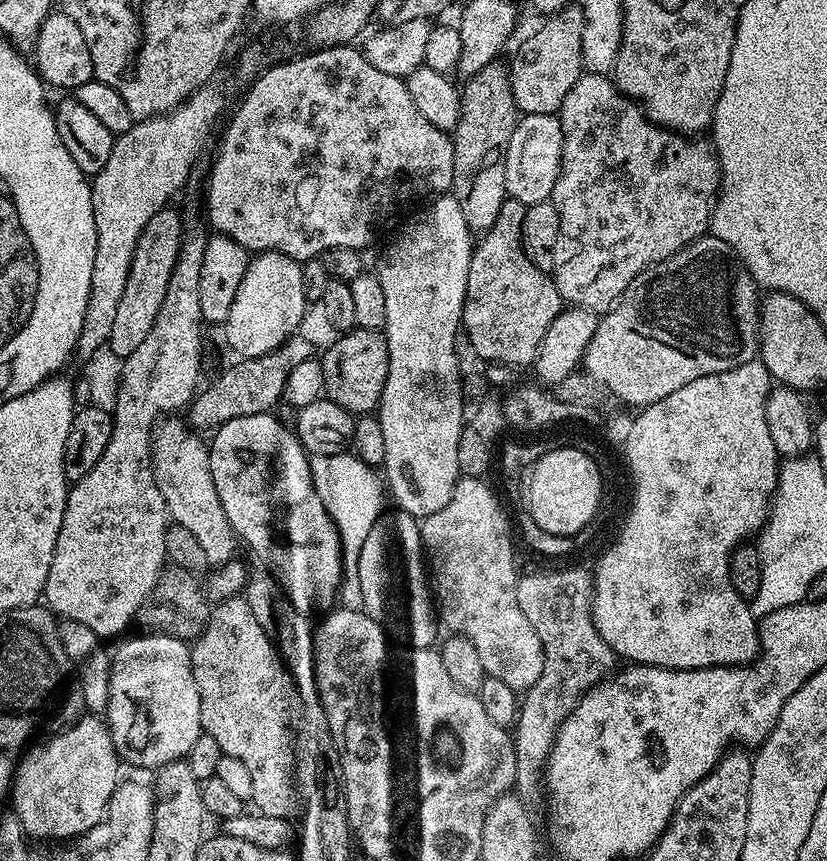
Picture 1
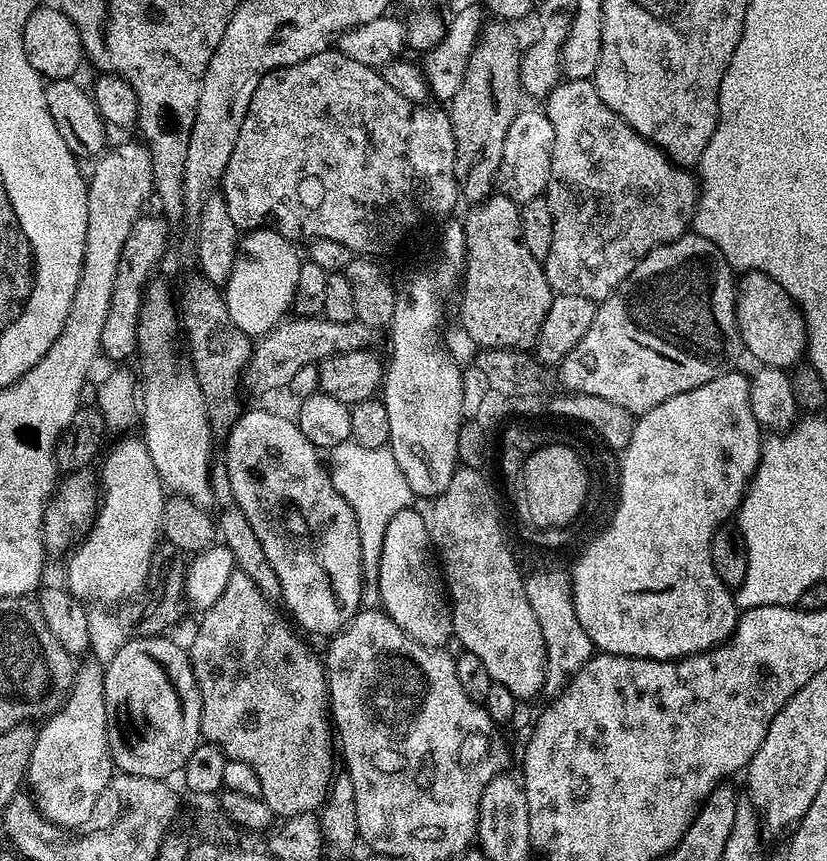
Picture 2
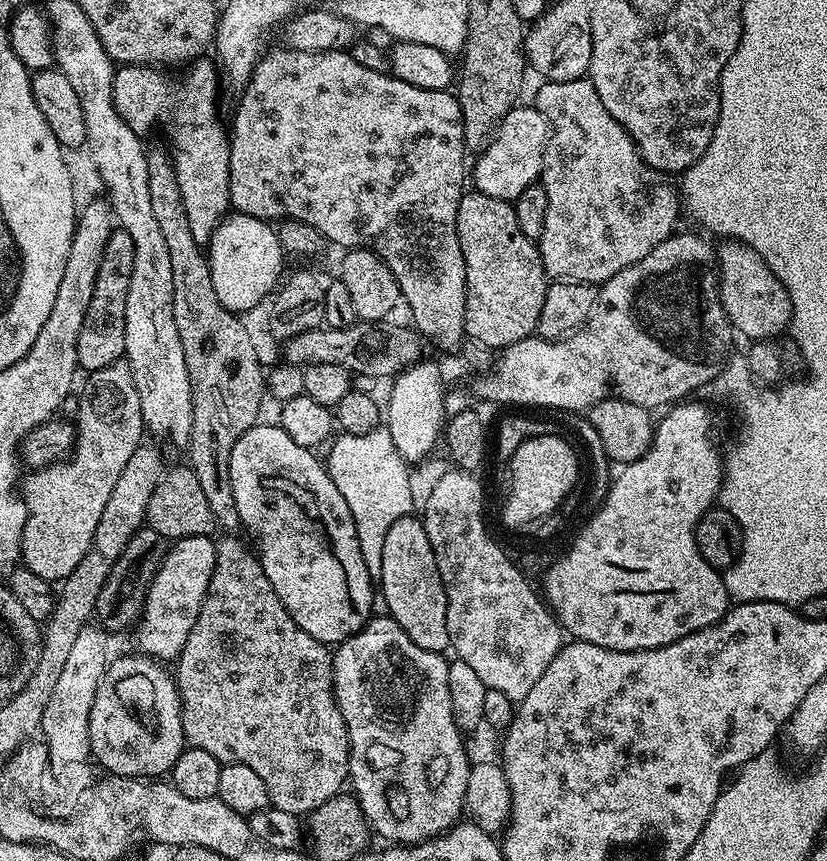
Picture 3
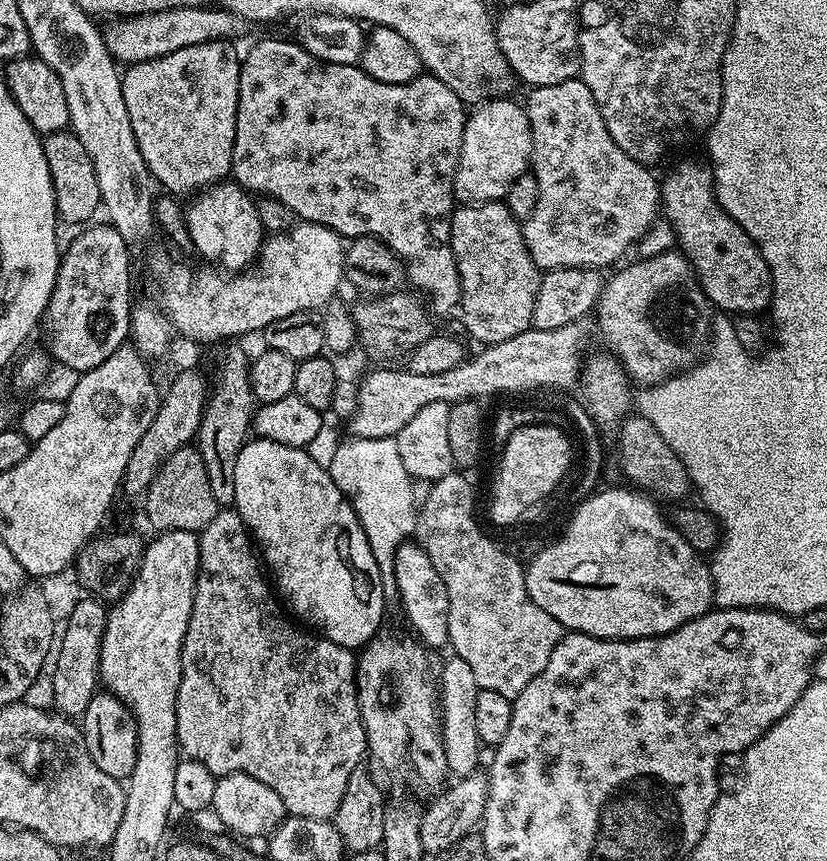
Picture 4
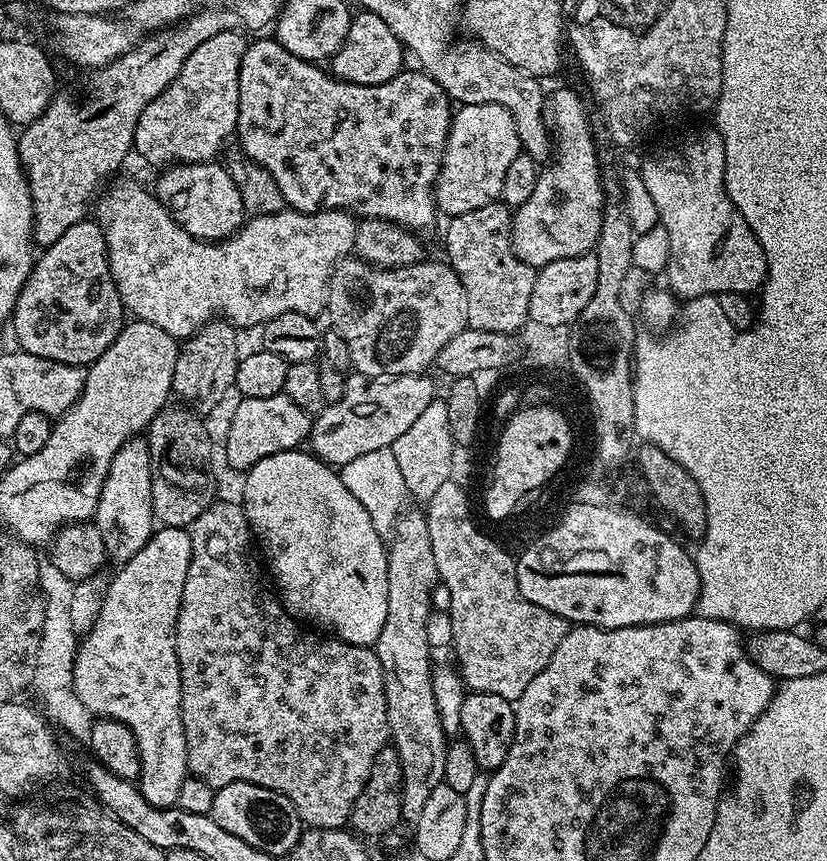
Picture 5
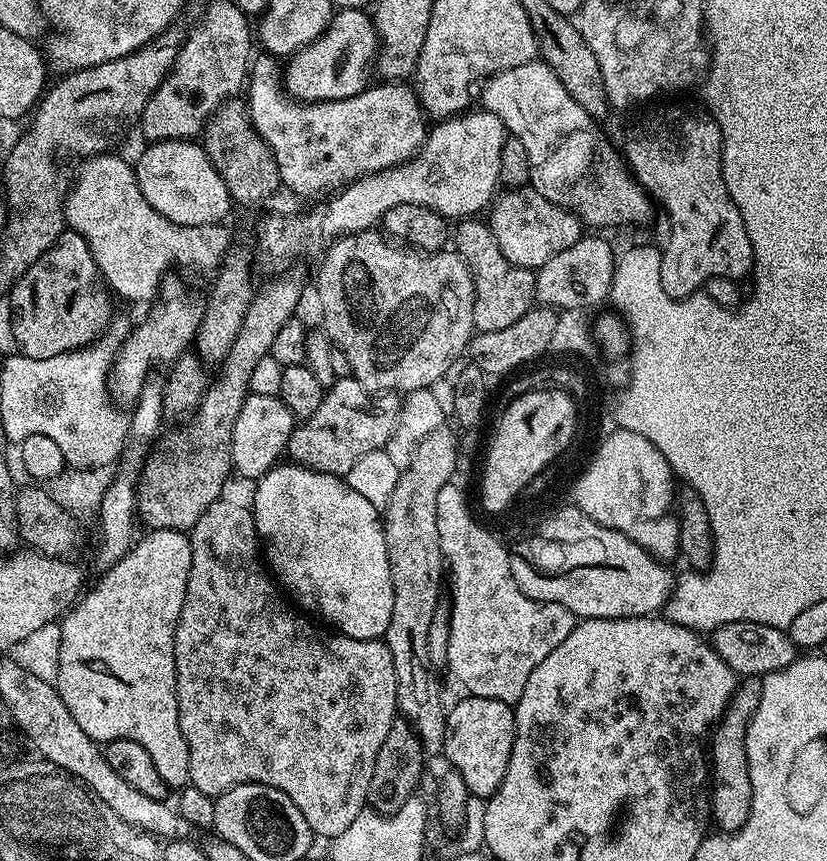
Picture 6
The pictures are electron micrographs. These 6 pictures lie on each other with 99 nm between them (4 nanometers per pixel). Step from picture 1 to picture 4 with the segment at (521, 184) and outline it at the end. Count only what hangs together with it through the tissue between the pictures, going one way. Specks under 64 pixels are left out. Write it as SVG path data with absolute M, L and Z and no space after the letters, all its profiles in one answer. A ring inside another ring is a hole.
M512 98L485 100L471 109L464 127L462 154L452 179L452 192L461 205L503 201L514 178L529 171L532 162L532 131L528 113Z

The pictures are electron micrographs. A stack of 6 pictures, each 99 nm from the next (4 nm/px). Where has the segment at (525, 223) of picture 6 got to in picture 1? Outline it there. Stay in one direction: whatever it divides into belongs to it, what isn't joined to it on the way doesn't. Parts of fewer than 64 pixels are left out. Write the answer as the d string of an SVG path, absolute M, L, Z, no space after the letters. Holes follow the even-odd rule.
M604 74L581 75L558 115L564 145L551 201L558 210L560 249L550 275L565 305L603 314L617 304L638 274L709 231L712 207L720 194L720 159L707 139L688 139L652 123L643 107L617 90Z

